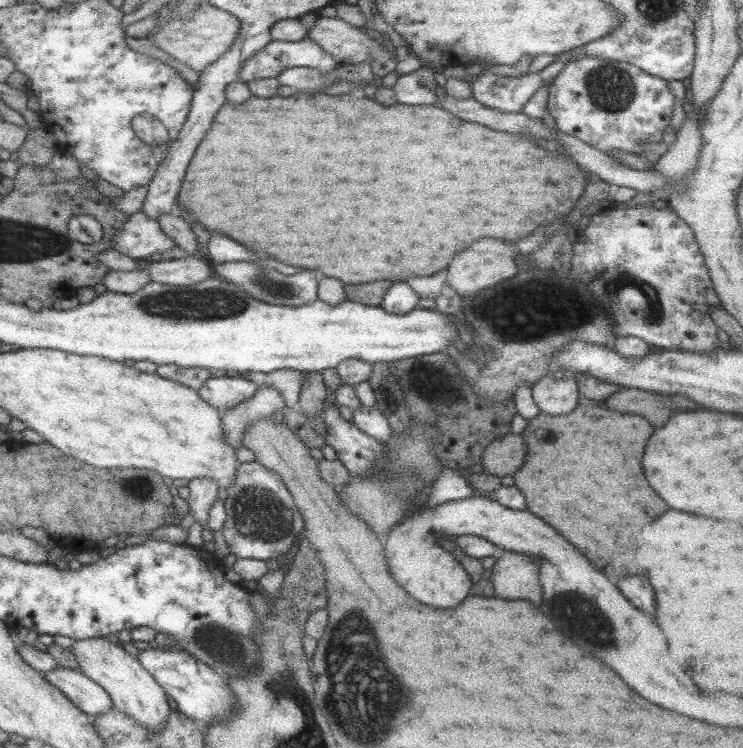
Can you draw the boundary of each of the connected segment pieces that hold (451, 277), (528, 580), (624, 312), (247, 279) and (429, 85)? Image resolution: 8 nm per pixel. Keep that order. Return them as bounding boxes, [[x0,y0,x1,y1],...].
[[447,238,519,296],[489,550,542,607],[567,205,722,352],[213,262,319,306],[391,66,438,106]]

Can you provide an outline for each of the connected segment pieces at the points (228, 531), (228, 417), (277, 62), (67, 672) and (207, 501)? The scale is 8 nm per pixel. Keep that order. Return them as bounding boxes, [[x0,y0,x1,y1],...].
[[221,461,306,561],[222,385,286,448],[241,36,339,82],[44,665,114,717],[187,477,219,524]]

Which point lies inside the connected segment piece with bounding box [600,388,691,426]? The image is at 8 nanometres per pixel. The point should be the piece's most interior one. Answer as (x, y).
(656, 407)

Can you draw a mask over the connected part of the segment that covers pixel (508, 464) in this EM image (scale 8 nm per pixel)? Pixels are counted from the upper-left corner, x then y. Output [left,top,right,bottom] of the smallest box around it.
[482,433,526,477]

